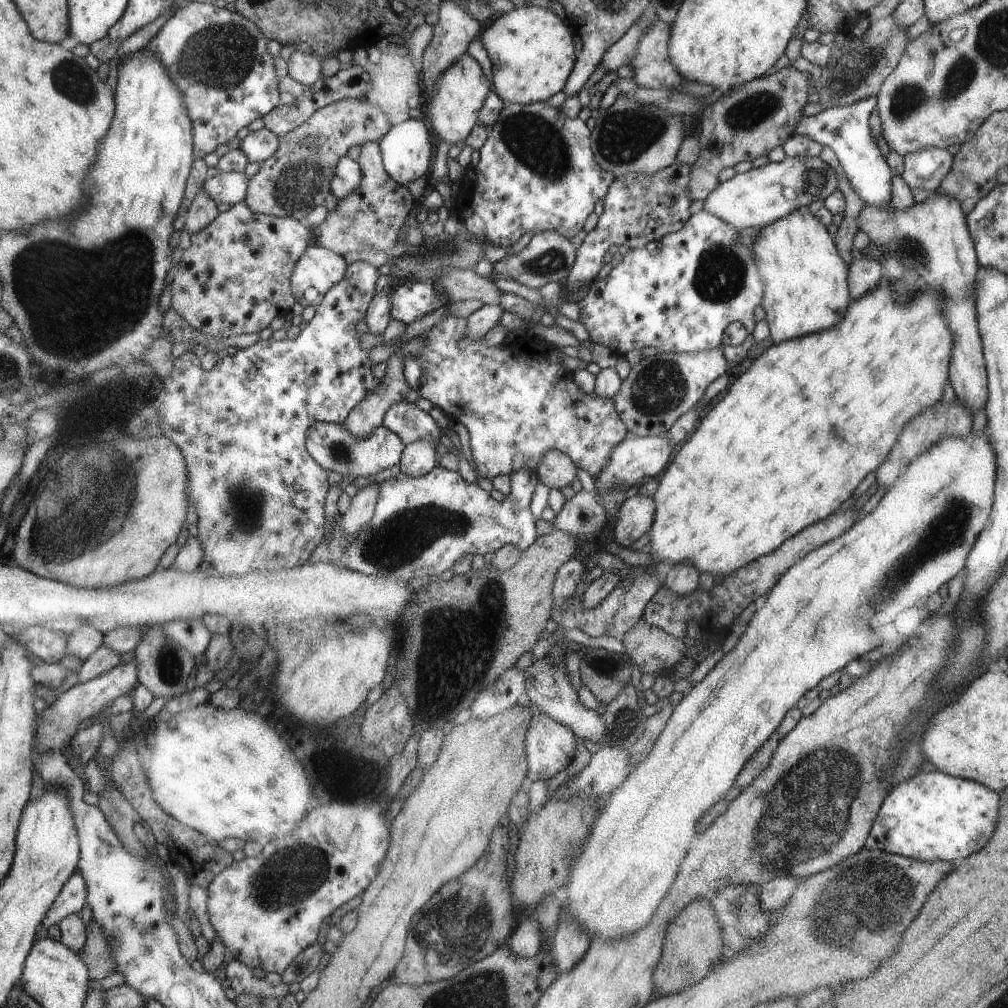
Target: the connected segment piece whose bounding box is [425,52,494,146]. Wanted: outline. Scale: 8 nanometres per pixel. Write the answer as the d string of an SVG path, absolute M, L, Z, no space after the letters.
M469 52L464 54L460 60L456 60L436 82L432 102L425 104L425 114L432 122L437 139L444 140L450 146L465 142L468 134L472 132L472 128L478 123L479 112L483 107L484 100L493 91L493 84L490 84L490 80L482 72L479 62Z

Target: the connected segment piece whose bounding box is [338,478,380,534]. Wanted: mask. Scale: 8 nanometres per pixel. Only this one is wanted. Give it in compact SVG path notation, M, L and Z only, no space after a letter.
M379 478L356 493L352 497L349 508L338 518L339 525L344 527L345 534L354 534L364 527L375 515L375 507L379 502Z

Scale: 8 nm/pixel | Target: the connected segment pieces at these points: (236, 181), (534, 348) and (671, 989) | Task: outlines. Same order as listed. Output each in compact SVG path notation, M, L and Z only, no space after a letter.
M221 172L214 177L207 177L201 189L216 202L217 206L232 206L245 200L248 182L248 176L243 172Z
M448 314L448 318L436 322L432 328L426 330L424 334L418 335L420 340L424 340L424 348L420 352L419 363L421 364L422 373L426 372L426 382L419 388L420 396L422 398L430 400L433 406L442 408L442 412L449 418L451 424L462 424L469 432L470 436L470 450L472 450L472 460L474 460L473 466L478 472L478 476L484 476L484 478L493 479L499 474L511 475L518 470L537 470L540 462L544 459L544 454L550 452L550 450L560 450L564 452L566 456L569 456L574 464L582 470L586 470L592 478L598 478L598 474L602 472L602 468L608 464L610 460L610 454L612 450L624 440L624 436L627 436L627 425L624 424L622 417L616 412L615 404L611 398L602 398L602 396L596 396L596 393L586 394L583 390L580 390L580 386L574 382L574 374L572 371L566 369L562 364L562 356L565 354L558 349L556 345L552 343L546 343L540 339L531 338L528 335L516 338L516 341L511 345L498 345L498 346L486 346L486 342L483 339L472 340L464 350L458 350L457 345L462 336L466 334L467 318L456 318L452 314Z
M709 898L687 904L667 928L663 956L655 972L656 996L663 997L685 991L708 975L714 969L714 964L718 964L716 960L722 958L722 946L725 945L722 934L724 932L716 920L716 910Z

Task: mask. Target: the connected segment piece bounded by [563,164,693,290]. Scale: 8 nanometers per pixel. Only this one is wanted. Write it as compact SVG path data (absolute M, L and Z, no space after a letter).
M671 164L648 176L628 172L626 176L615 178L604 197L604 212L599 216L596 227L587 233L577 248L574 264L563 282L564 286L570 290L580 290L586 284L590 287L606 270L603 260L610 246L624 244L630 249L642 248L652 243L652 240L684 227L690 218L690 204L693 202L688 196L691 171L690 164Z

